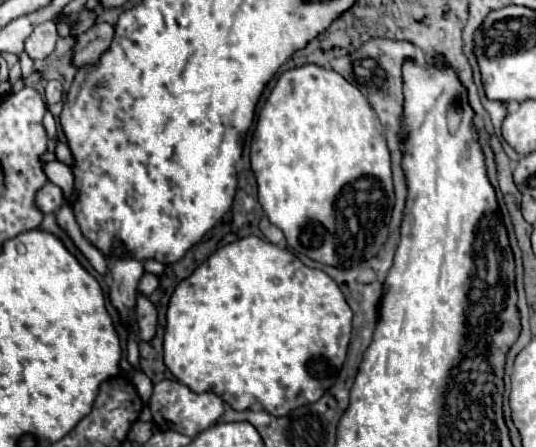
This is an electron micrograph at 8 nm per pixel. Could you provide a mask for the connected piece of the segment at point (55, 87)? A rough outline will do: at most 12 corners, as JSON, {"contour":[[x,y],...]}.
{"contour":[[49,81],[45,89],[47,103],[57,103],[63,97],[59,81]]}

